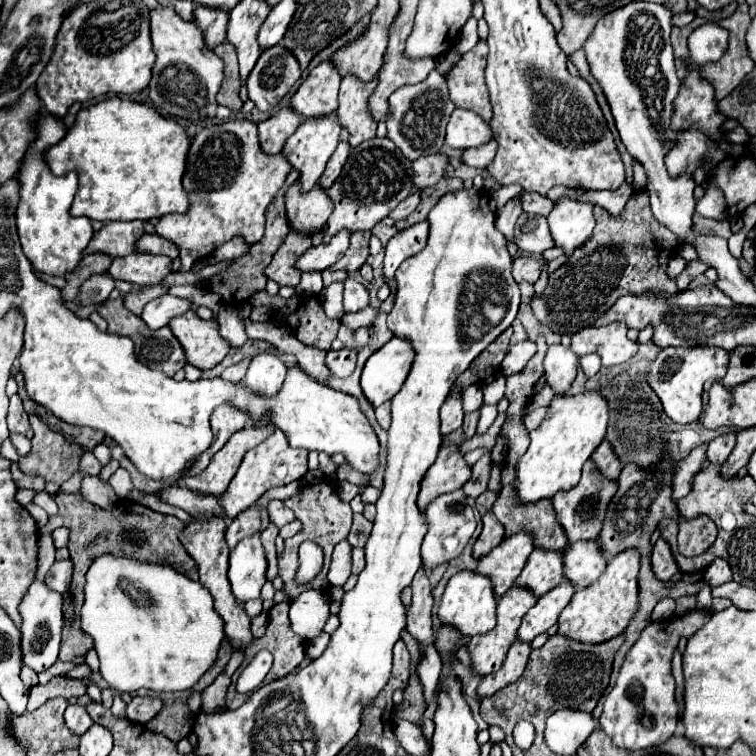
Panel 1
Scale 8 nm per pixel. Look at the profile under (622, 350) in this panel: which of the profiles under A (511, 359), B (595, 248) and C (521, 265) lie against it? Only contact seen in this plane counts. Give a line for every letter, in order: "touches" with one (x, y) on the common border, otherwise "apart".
A: apart
B: touches (581, 329)
C: apart

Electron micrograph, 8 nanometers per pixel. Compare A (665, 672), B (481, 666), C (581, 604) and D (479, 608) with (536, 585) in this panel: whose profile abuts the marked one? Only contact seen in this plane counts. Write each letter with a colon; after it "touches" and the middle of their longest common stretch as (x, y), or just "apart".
A: apart
B: touches (527, 590)
C: apart
D: apart

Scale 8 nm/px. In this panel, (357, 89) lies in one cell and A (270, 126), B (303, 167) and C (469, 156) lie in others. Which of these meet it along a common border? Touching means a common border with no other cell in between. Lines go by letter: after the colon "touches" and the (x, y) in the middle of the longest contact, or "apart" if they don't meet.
A: apart
B: touches (337, 120)
C: apart

